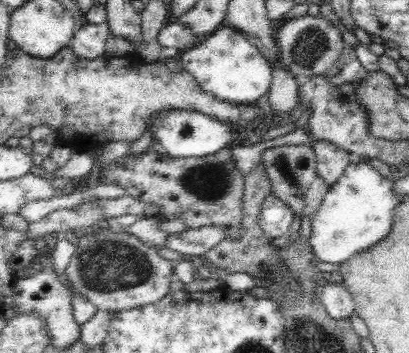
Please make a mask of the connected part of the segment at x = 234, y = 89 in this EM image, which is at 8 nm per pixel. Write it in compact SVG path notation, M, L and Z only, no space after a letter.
M227 24L218 27L192 48L179 54L183 69L200 87L222 101L252 105L263 101L272 83L272 66L239 30Z

